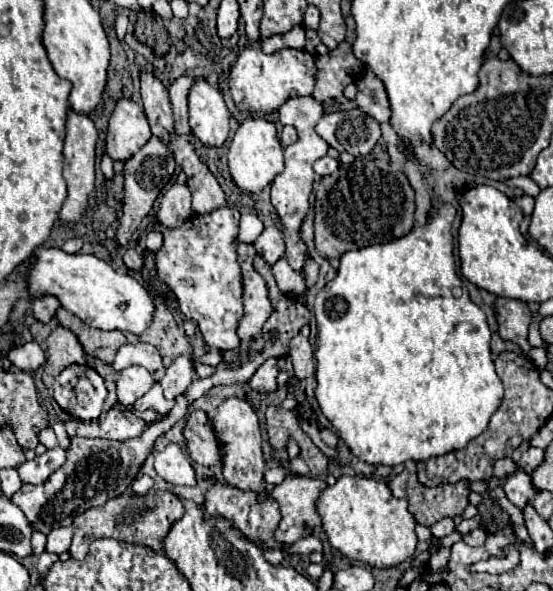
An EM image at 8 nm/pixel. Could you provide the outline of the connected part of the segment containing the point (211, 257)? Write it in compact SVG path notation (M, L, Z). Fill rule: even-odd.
M220 207L206 215L194 215L176 229L154 223L154 231L162 233L162 249L156 251L158 277L174 291L180 311L194 321L204 337L204 343L218 351L230 351L240 345L238 325L242 311L242 269L238 263L238 225L240 211Z

